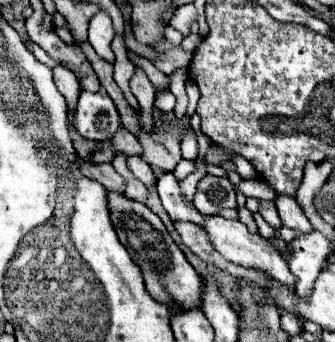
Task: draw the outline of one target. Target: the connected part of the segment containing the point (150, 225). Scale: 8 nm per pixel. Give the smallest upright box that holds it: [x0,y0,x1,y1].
[107,190,203,308]

